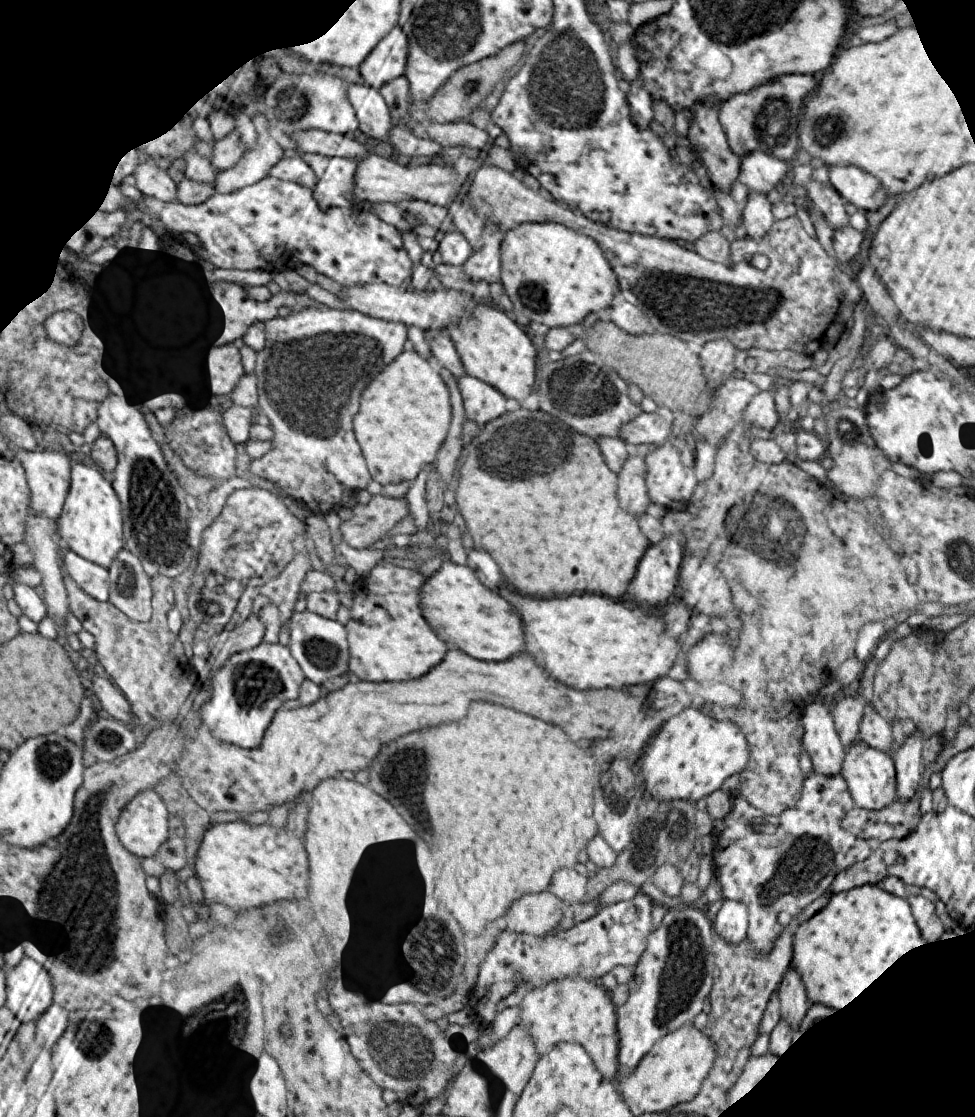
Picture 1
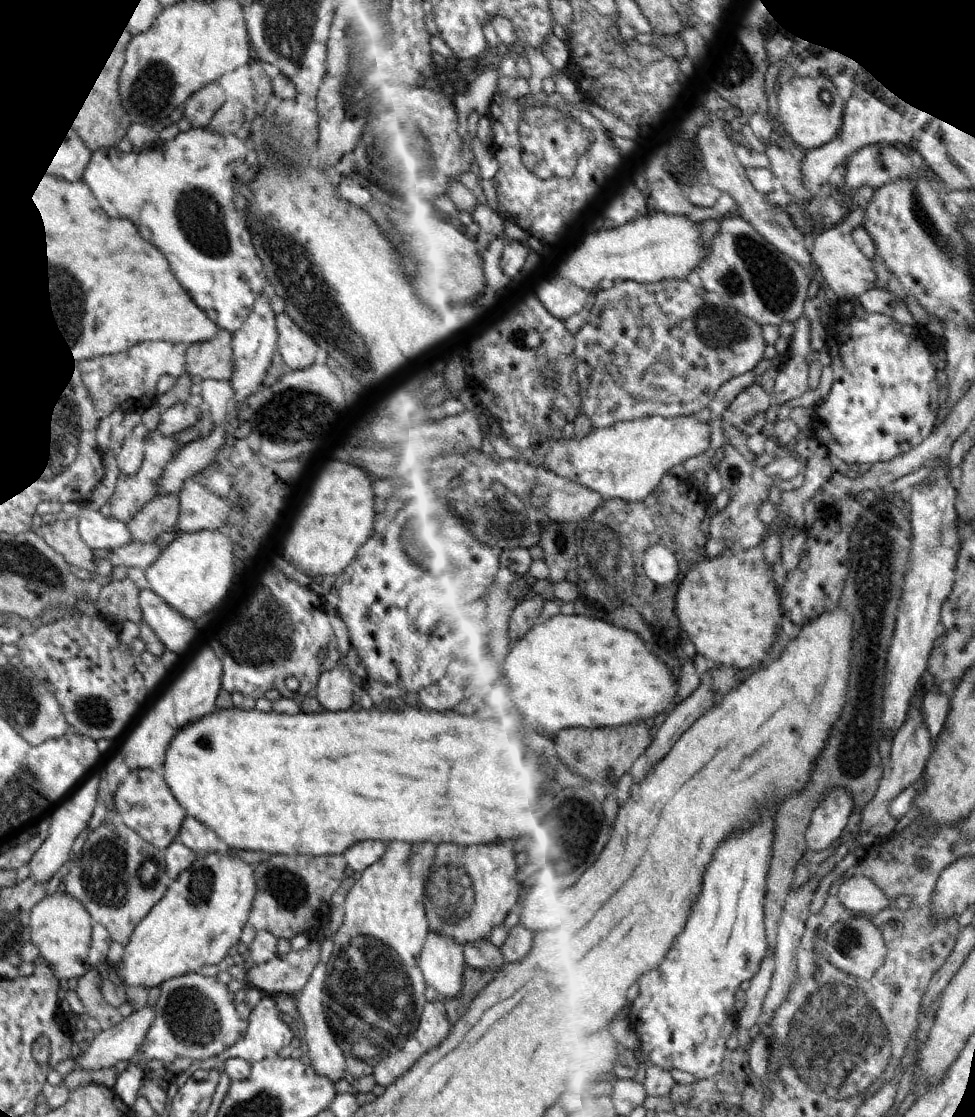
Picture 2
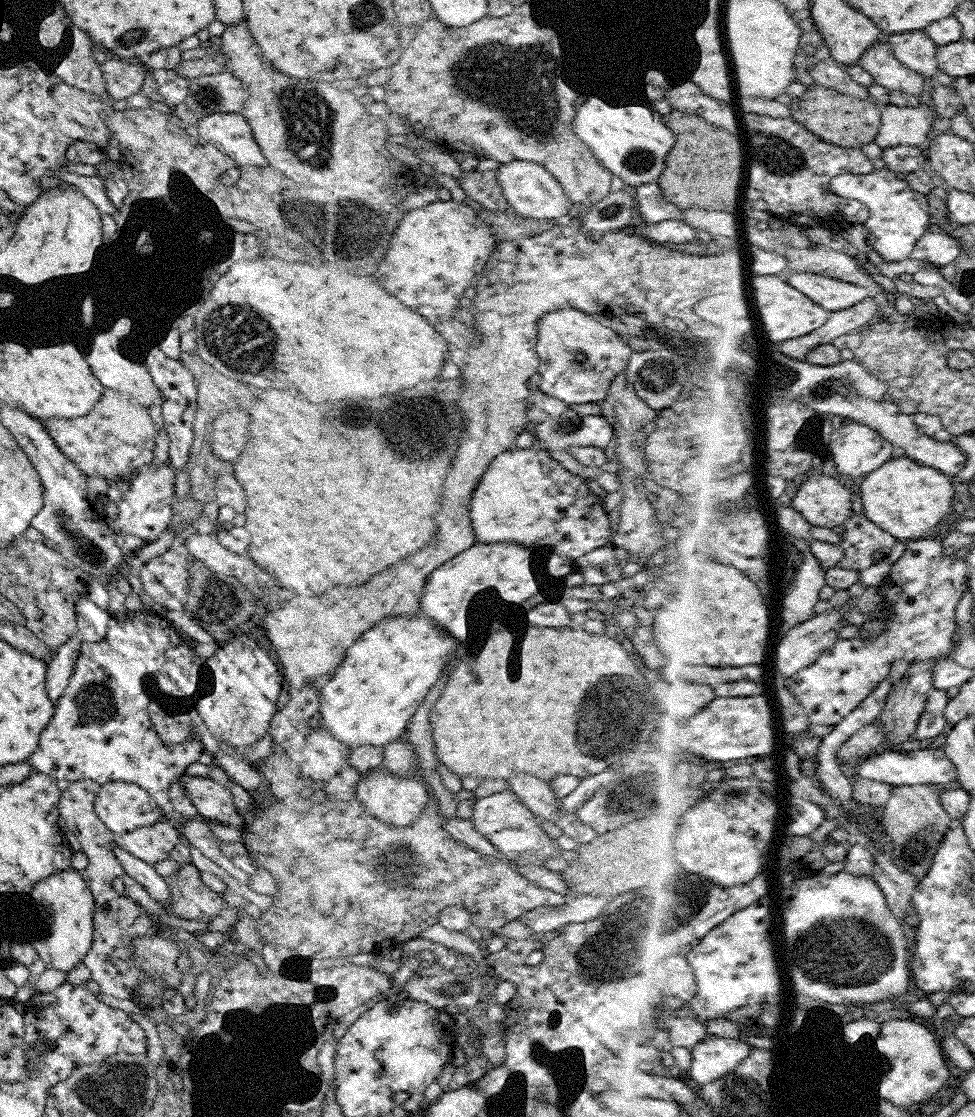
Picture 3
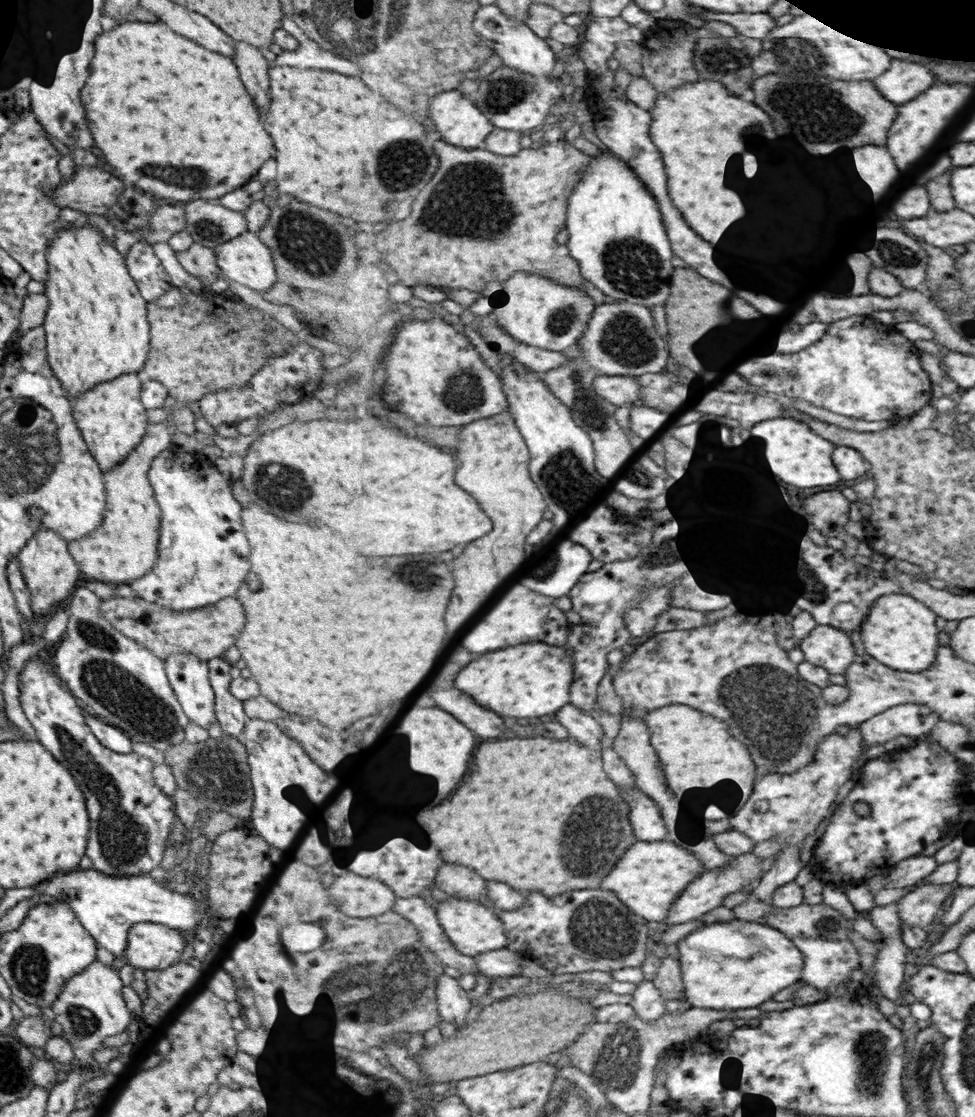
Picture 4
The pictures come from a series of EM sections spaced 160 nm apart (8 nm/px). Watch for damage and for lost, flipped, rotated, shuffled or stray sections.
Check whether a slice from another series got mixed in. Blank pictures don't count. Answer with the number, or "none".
2

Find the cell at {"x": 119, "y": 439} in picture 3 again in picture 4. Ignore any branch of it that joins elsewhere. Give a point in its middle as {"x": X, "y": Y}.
{"x": 126, "y": 544}

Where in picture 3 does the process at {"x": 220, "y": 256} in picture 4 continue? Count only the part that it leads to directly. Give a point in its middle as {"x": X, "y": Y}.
{"x": 229, "y": 134}

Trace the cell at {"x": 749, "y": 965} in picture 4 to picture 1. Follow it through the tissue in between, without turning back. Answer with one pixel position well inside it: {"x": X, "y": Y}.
{"x": 556, "y": 275}

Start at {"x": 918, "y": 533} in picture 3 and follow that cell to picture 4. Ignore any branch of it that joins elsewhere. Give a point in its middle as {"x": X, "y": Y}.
{"x": 901, "y": 631}

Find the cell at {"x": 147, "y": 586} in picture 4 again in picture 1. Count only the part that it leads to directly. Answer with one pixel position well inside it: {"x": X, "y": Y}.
{"x": 618, "y": 934}

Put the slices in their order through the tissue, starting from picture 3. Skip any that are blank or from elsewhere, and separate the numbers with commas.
3, 1, 4

